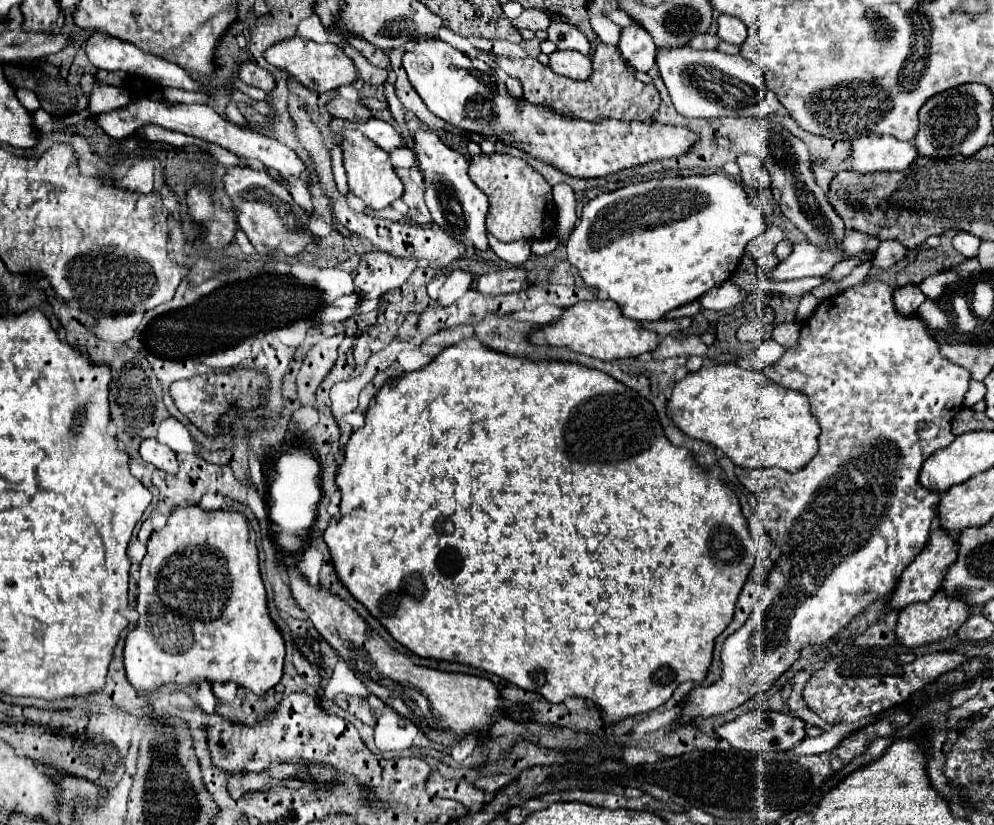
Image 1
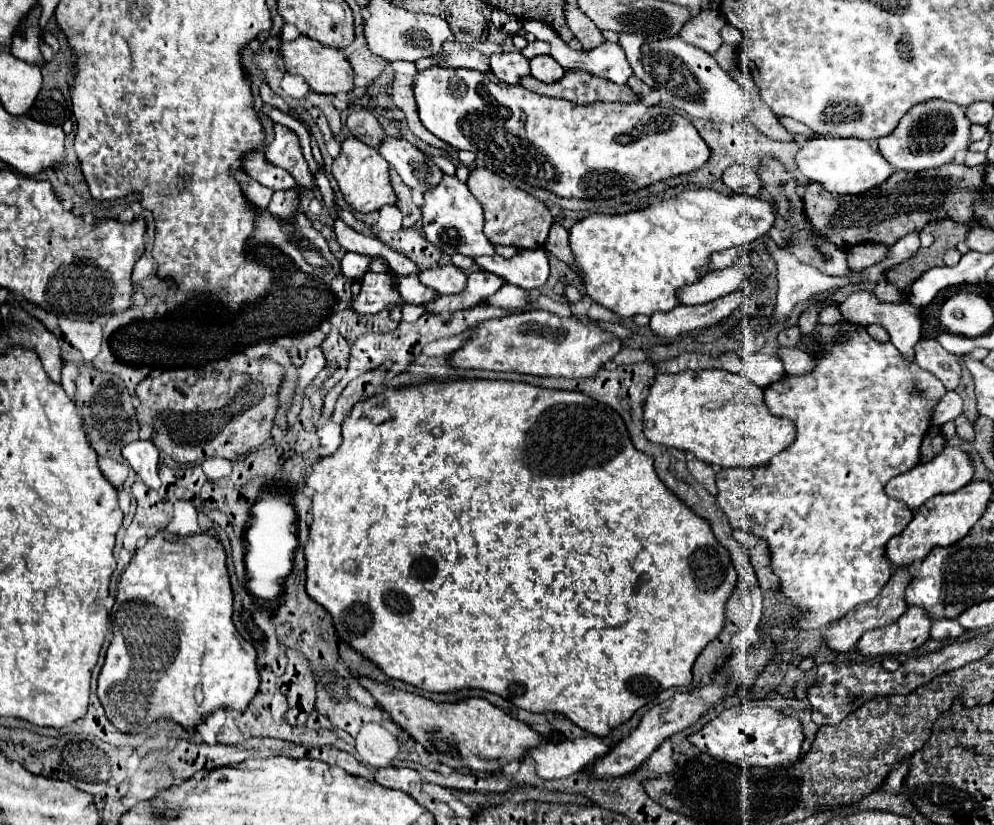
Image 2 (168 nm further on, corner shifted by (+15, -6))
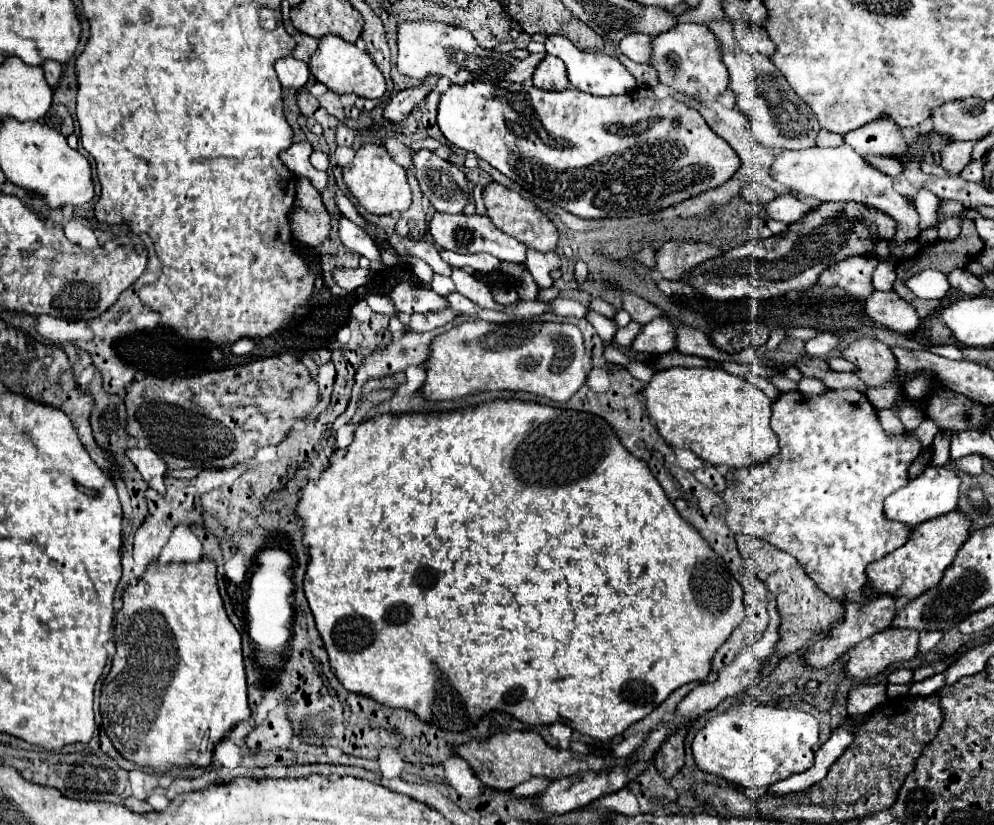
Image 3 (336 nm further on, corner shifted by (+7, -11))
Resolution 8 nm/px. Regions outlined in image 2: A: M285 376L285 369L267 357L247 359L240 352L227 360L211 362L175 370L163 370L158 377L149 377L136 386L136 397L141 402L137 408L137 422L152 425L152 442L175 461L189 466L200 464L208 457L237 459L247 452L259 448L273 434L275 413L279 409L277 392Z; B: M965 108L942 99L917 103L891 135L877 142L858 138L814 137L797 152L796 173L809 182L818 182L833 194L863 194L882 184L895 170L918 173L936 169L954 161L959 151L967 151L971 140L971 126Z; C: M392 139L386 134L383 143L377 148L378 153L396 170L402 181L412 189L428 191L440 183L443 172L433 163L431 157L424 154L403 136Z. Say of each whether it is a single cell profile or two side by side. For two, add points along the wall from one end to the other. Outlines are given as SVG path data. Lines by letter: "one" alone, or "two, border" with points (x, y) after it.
A: one
B: two, border (876, 143), (879, 153), (895, 169)
C: one

